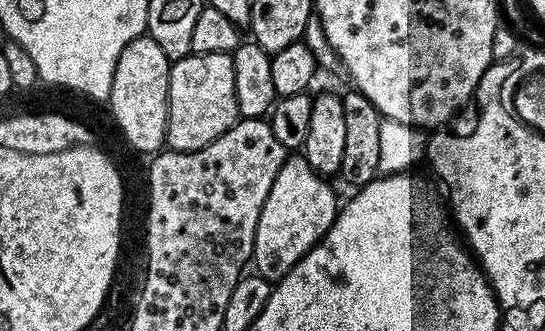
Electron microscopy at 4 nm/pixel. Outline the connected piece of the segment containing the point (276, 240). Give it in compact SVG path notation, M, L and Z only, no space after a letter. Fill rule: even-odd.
M303 155L286 156L283 167L279 167L279 175L275 175L275 183L271 183L271 195L267 195L267 203L263 203L263 211L259 215L259 227L255 231L255 243L253 244L253 259L251 262L256 276L267 279L270 283L281 280L311 247L315 247L323 239L323 235L333 225L339 212L339 200L333 194L333 189L328 185L326 178L317 173L307 163Z

